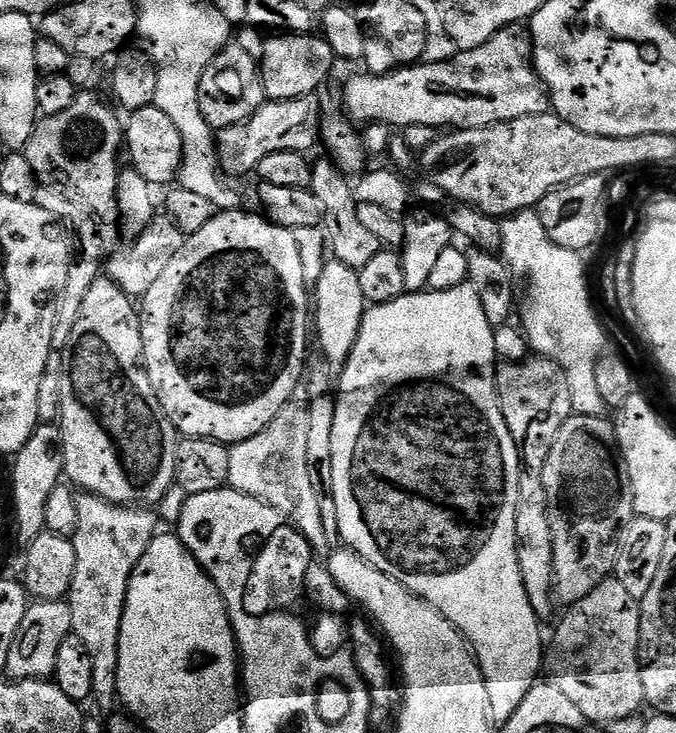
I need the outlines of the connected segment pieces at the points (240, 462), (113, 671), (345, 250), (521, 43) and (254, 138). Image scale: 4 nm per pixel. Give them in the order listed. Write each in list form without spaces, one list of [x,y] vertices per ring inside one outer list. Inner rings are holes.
[[[302,382],[286,402],[284,409],[269,422],[266,430],[254,434],[254,438],[246,438],[240,444],[231,445],[228,484],[239,492],[250,494],[278,509],[285,521],[289,525],[292,523],[304,535],[303,543],[311,546],[313,557],[324,558],[329,555],[330,545],[326,538],[326,526],[322,523],[322,510],[318,510],[318,498],[314,495],[314,486],[310,486],[310,474],[306,471],[306,441],[309,426],[308,385]]]
[[[77,495],[78,530],[70,539],[74,542],[74,555],[80,570],[74,574],[67,594],[70,606],[72,635],[82,638],[94,665],[94,686],[91,699],[104,708],[117,707],[118,697],[118,650],[126,594],[130,578],[142,562],[142,554],[158,534],[158,516],[155,511],[111,504],[101,496]]]
[[[331,159],[316,160],[312,166],[312,186],[310,191],[318,198],[321,208],[324,209],[322,228],[326,233],[326,244],[331,255],[338,262],[346,262],[346,266],[359,269],[371,262],[374,254],[382,251],[382,245],[374,234],[370,234],[362,227],[356,209],[357,194],[353,185],[348,185],[349,177],[336,167]]]
[[[513,26],[504,28],[498,34],[494,34],[492,40],[487,40],[482,46],[478,46],[474,50],[466,50],[465,52],[457,51],[456,56],[452,60],[446,62],[438,62],[437,64],[429,64],[427,62],[417,62],[406,68],[397,68],[394,72],[387,72],[385,76],[374,76],[371,74],[363,74],[364,76],[352,76],[348,80],[348,85],[344,88],[344,108],[353,121],[359,122],[361,125],[370,124],[387,124],[393,130],[399,128],[440,128],[436,130],[459,130],[462,128],[485,128],[486,126],[494,126],[502,122],[510,122],[514,118],[526,118],[527,116],[543,116],[549,111],[550,101],[548,98],[548,89],[541,82],[540,76],[536,73],[536,66],[532,63],[532,38],[527,31],[523,32],[523,27]]]
[[[312,96],[289,100],[268,100],[246,122],[226,126],[216,132],[216,149],[220,155],[221,169],[229,177],[255,173],[258,162],[278,150],[311,153],[316,140],[322,136],[322,115]]]

